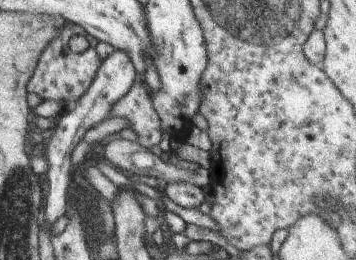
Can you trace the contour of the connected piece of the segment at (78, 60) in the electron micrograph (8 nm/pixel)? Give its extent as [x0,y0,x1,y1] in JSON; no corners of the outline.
[25,23,101,105]

